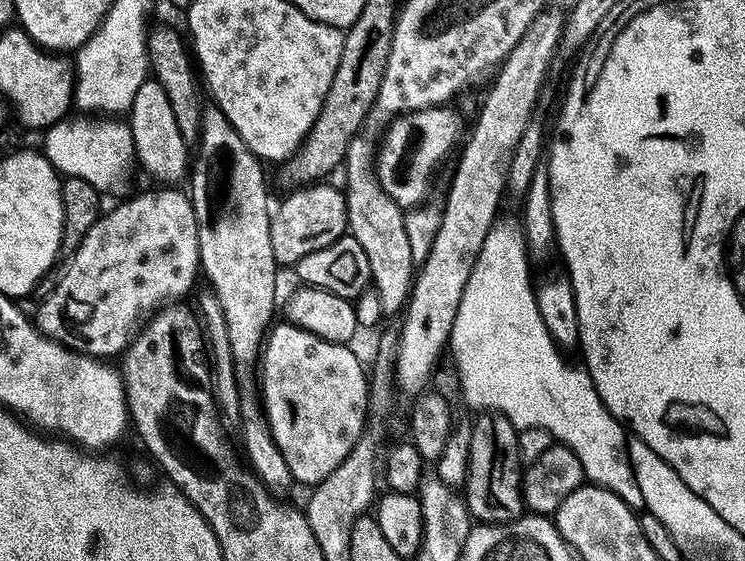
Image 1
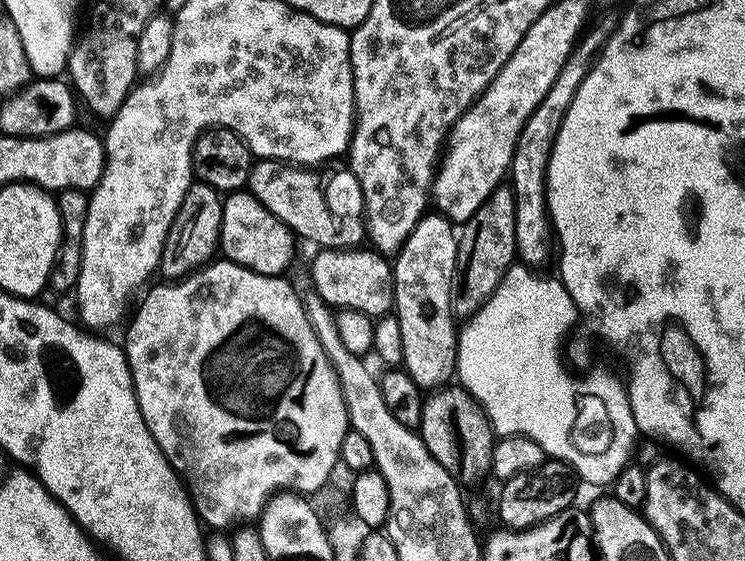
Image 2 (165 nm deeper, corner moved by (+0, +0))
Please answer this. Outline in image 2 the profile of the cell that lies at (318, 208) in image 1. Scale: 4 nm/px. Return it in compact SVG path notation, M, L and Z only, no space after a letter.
M233 192L225 199L220 235L223 259L263 276L283 277L296 256L296 244L297 237L282 221L274 218L274 214L270 214L270 210L266 210L266 206L262 206L251 192Z

